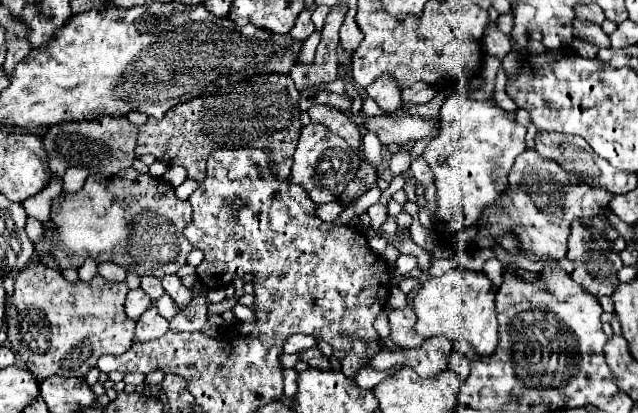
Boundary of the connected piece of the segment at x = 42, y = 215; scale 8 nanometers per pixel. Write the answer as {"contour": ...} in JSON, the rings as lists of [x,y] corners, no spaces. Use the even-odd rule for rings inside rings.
{"contour":[[[51,180],[51,184],[47,188],[43,188],[43,192],[39,192],[37,196],[29,197],[29,200],[23,202],[23,206],[27,210],[27,216],[39,220],[43,224],[43,228],[47,228],[47,230],[53,230],[55,228],[49,212],[51,212],[53,198],[61,196],[61,186],[63,186],[61,182],[53,182]]]}

